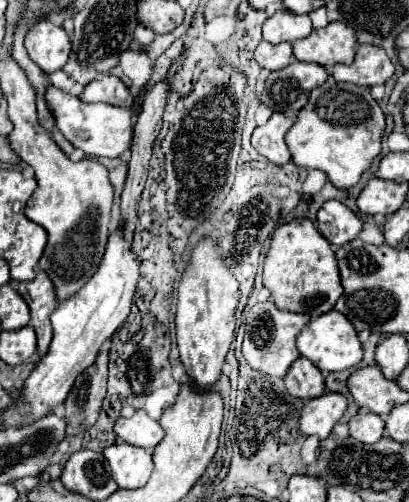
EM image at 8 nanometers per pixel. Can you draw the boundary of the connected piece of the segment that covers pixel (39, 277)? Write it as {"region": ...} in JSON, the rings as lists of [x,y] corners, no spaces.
{"region":[[[36,267],[36,277],[28,283],[18,283],[16,291],[24,297],[24,301],[30,307],[30,325],[34,327],[38,335],[38,355],[46,355],[48,345],[52,341],[52,325],[50,315],[58,307],[54,287],[48,279],[48,275]]]}

